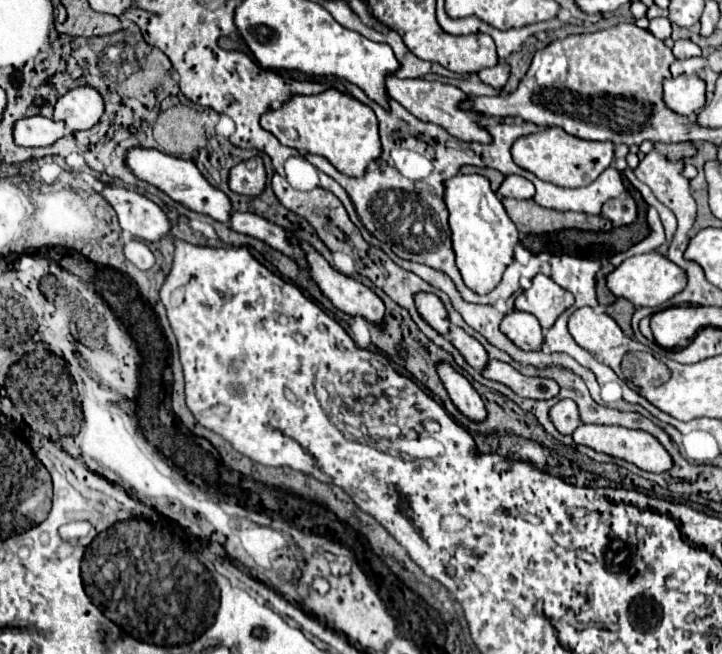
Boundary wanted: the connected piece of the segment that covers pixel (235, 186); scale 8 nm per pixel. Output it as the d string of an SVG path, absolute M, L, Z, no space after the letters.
M254 156L250 160L232 166L228 174L228 186L236 194L258 196L266 186L266 172L264 172L262 158Z

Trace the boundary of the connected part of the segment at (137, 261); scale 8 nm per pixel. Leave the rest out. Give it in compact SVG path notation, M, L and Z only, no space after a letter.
M128 240L124 244L124 254L140 270L148 270L148 268L154 266L154 256L152 256L150 248L140 240Z

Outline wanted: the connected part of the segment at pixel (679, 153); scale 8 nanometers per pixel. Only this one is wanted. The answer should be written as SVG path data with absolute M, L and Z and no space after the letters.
M656 142L654 146L656 148L662 146L664 148L664 156L670 162L680 162L680 160L686 160L686 158L692 158L692 156L698 154L696 146L692 142L678 142L678 144L660 144L660 142Z

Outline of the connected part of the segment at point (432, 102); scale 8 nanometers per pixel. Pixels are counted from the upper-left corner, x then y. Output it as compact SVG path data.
M386 76L386 92L390 94L390 98L394 98L396 102L400 102L416 118L420 118L424 122L438 124L438 126L446 128L452 136L460 138L460 140L468 140L468 142L490 142L490 134L486 130L482 130L480 124L478 124L480 114L476 114L476 112L462 112L458 108L458 104L466 98L466 94L462 90L450 86L450 84L428 82L428 80L422 80L422 78L400 80L396 76Z

